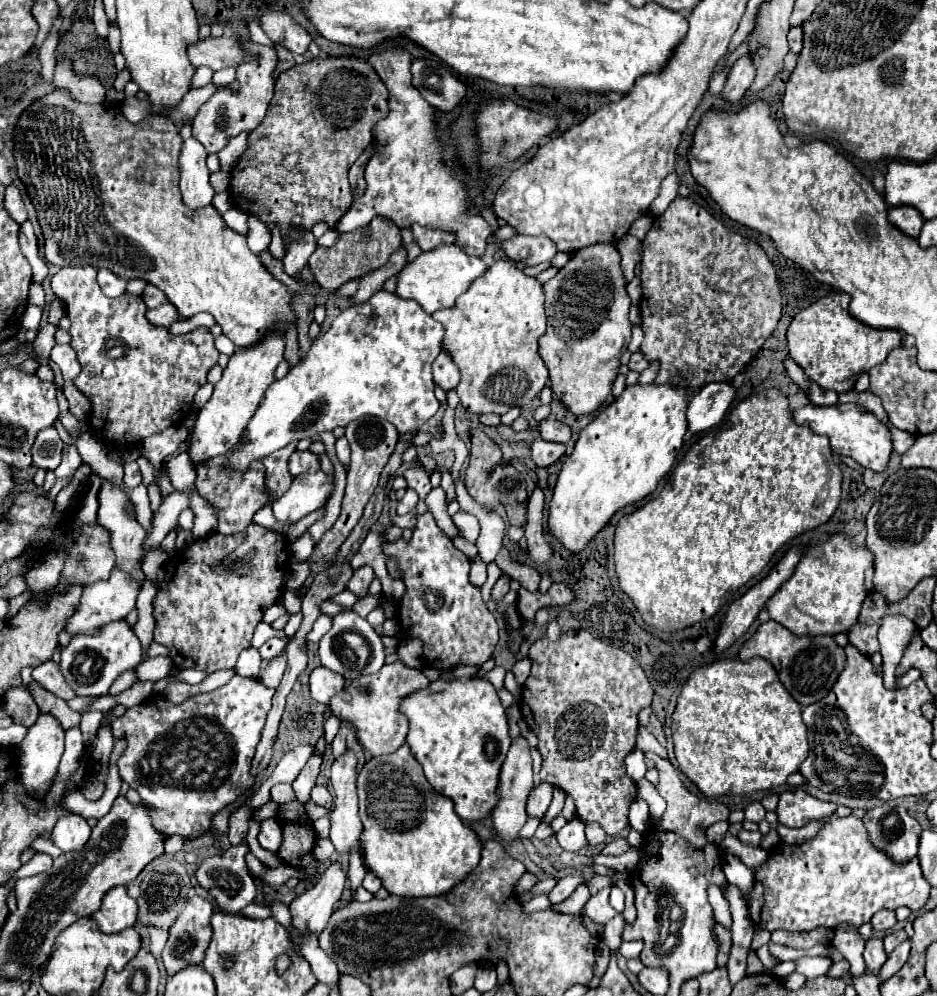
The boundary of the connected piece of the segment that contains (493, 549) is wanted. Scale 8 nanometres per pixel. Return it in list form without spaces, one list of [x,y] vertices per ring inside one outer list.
[[[456,483],[456,493],[458,493],[458,503],[464,511],[476,515],[476,519],[480,521],[480,535],[476,541],[478,547],[478,555],[480,559],[488,565],[494,561],[494,557],[498,555],[498,551],[502,549],[502,537],[506,535],[506,525],[502,521],[502,517],[496,511],[486,511],[482,505],[474,503],[474,499],[468,495],[464,483]]]

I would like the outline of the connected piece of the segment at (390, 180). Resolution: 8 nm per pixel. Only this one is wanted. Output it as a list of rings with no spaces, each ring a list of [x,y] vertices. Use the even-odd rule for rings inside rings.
[[[390,49],[370,55],[368,63],[376,69],[378,77],[388,87],[390,113],[374,127],[372,133],[376,153],[370,157],[364,169],[366,189],[362,197],[356,199],[348,213],[340,219],[336,231],[348,233],[362,229],[372,221],[372,217],[382,215],[394,221],[400,229],[418,223],[422,227],[448,231],[456,237],[454,245],[458,245],[462,251],[468,251],[468,255],[482,257],[486,239],[492,235],[492,227],[480,213],[468,213],[468,187],[456,179],[456,175],[446,167],[442,159],[444,147],[434,123],[436,109],[428,101],[424,101],[418,89],[412,85],[412,57],[402,49]]]

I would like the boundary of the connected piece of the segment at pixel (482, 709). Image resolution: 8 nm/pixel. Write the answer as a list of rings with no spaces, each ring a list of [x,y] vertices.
[[[438,679],[428,689],[408,695],[400,711],[410,721],[406,743],[420,761],[428,783],[454,801],[462,821],[482,821],[488,817],[492,807],[496,807],[498,775],[512,741],[496,689],[486,679]]]

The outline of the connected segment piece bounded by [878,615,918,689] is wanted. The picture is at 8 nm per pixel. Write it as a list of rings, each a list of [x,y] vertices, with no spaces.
[[[886,615],[882,619],[880,631],[878,631],[878,641],[880,641],[882,659],[884,659],[884,685],[890,689],[896,689],[894,671],[904,655],[904,649],[908,647],[908,643],[912,641],[916,631],[918,631],[918,627],[902,615],[892,615],[892,617]]]

